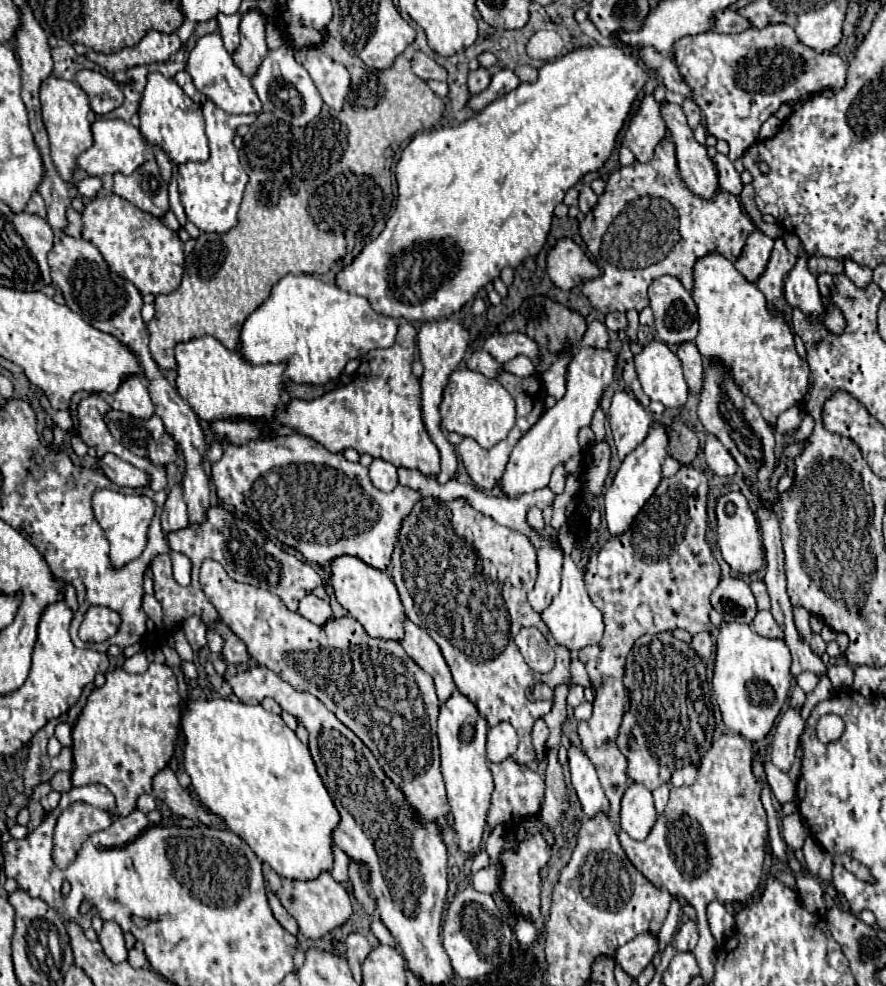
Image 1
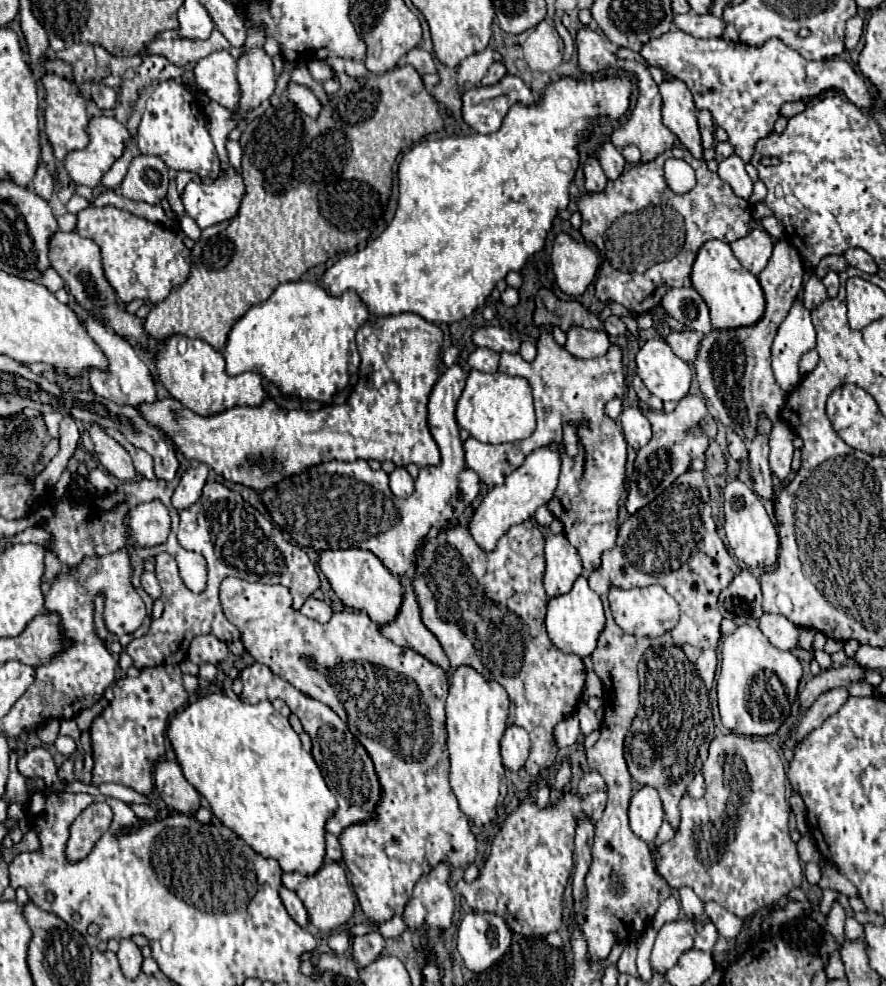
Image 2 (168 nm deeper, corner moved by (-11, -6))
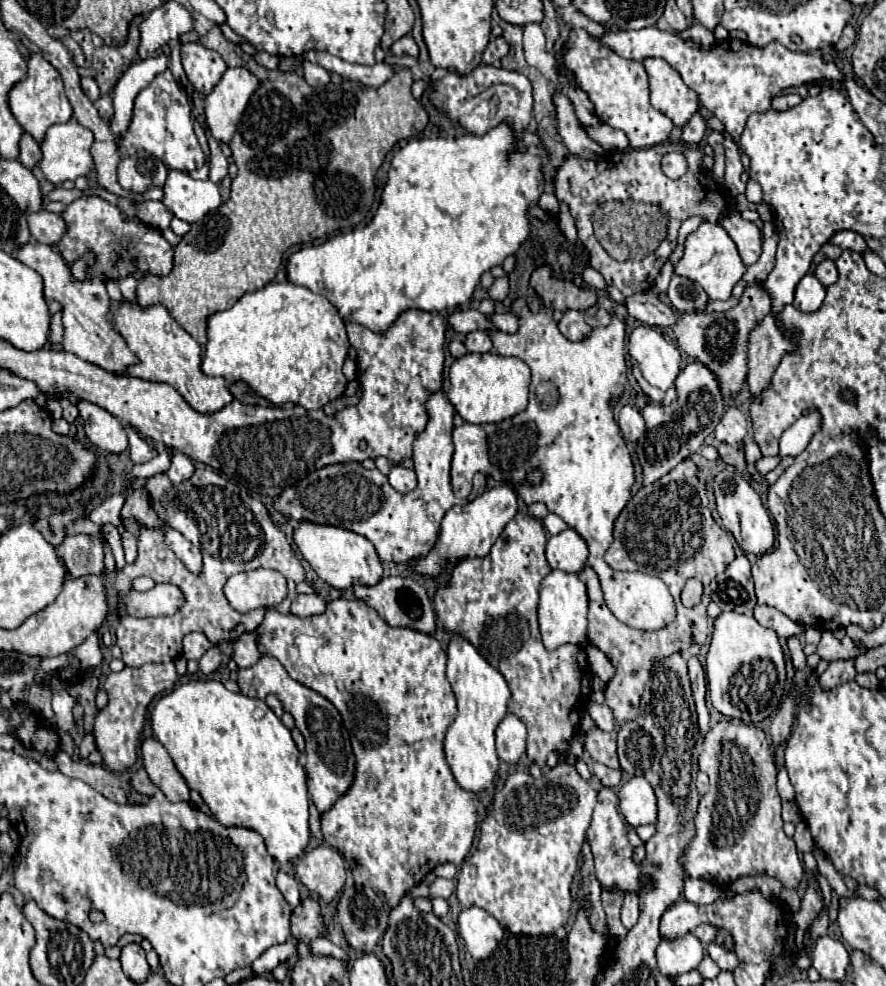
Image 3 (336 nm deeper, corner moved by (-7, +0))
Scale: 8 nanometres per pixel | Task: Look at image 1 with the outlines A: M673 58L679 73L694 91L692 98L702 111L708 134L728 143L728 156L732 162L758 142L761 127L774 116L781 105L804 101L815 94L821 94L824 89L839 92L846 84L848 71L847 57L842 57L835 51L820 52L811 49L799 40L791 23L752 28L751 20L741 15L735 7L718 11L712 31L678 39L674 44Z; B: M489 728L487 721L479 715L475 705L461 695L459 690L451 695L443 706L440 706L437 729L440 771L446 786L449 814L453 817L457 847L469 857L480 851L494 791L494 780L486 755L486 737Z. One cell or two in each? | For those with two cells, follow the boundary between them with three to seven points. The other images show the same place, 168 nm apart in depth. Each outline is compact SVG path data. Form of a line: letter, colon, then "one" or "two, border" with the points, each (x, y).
A: two, border (752, 28), (735, 33), (712, 30)
B: one

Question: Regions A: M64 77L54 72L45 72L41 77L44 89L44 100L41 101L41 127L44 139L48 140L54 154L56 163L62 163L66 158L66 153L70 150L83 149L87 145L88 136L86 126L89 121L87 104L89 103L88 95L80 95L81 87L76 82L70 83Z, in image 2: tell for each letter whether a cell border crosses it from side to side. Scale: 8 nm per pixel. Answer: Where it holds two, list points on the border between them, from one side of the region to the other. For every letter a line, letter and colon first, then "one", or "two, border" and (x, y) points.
A: one

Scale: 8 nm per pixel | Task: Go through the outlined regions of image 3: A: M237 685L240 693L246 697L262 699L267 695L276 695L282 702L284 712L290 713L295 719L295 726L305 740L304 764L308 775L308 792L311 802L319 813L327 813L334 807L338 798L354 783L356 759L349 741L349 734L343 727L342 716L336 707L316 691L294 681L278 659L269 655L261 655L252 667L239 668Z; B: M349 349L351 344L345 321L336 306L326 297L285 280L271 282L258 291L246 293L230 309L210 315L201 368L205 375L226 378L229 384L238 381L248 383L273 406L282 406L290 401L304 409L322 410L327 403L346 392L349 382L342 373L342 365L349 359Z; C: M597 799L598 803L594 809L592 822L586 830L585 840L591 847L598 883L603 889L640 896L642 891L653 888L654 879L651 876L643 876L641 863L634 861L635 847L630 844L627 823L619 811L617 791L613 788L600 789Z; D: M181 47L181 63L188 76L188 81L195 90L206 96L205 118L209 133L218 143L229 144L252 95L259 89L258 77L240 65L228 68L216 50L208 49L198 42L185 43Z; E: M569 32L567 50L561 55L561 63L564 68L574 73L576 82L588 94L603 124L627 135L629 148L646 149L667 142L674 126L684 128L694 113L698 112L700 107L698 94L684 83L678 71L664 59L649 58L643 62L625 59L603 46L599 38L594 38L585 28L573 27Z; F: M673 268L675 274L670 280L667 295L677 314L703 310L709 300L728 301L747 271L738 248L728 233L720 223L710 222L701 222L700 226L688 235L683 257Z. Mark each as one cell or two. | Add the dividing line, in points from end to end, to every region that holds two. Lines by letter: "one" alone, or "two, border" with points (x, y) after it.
A: one
B: one
C: one
D: two, border (229, 68), (217, 82), (207, 96)
E: two, border (643, 62), (649, 84), (648, 100), (674, 125)
F: two, border (674, 274), (679, 274), (695, 281), (709, 299)

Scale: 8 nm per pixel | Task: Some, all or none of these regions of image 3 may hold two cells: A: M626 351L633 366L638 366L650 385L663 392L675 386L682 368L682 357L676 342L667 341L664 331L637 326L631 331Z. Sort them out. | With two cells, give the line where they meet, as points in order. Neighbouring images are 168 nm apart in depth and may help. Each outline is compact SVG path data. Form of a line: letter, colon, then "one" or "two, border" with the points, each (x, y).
A: one

